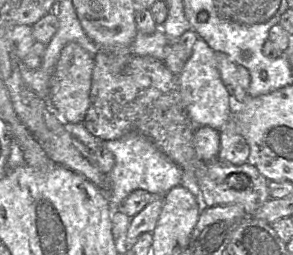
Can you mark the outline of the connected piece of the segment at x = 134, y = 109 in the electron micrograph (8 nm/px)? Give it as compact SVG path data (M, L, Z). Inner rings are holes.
M128 49L97 52L94 55L89 107L83 124L89 133L102 140L119 139L131 132L149 137L182 172L193 176L202 192L204 206L239 204L248 216L252 216L270 199L269 181L251 162L235 165L219 159L204 161L198 157L193 146L197 126L186 111L177 76L163 61L154 57L132 55ZM233 173L248 177L248 185L244 189L228 185L228 178Z

